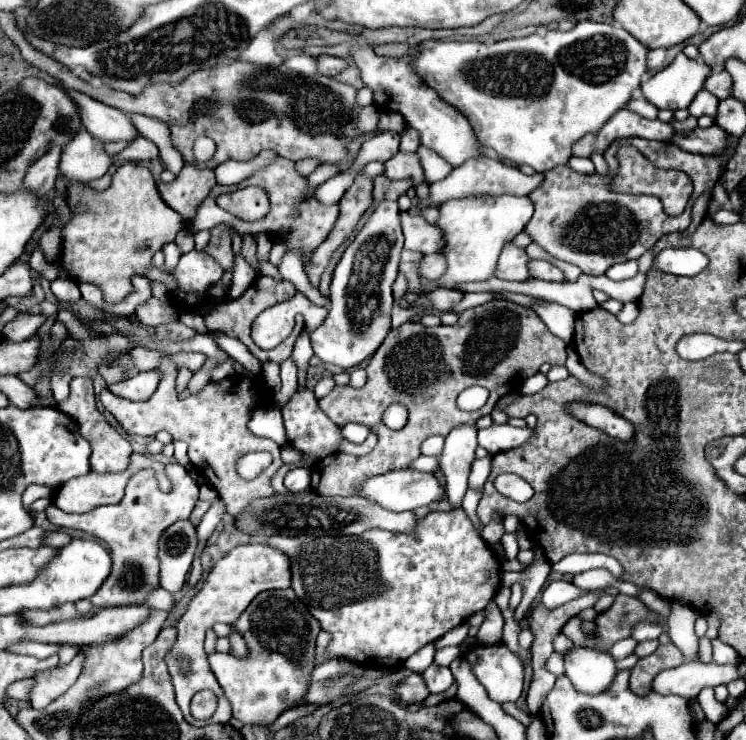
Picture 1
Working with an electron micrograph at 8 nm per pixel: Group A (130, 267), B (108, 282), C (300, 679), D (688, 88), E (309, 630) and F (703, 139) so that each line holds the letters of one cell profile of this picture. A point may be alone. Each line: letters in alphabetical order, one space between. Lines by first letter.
A B
C E
D
F

